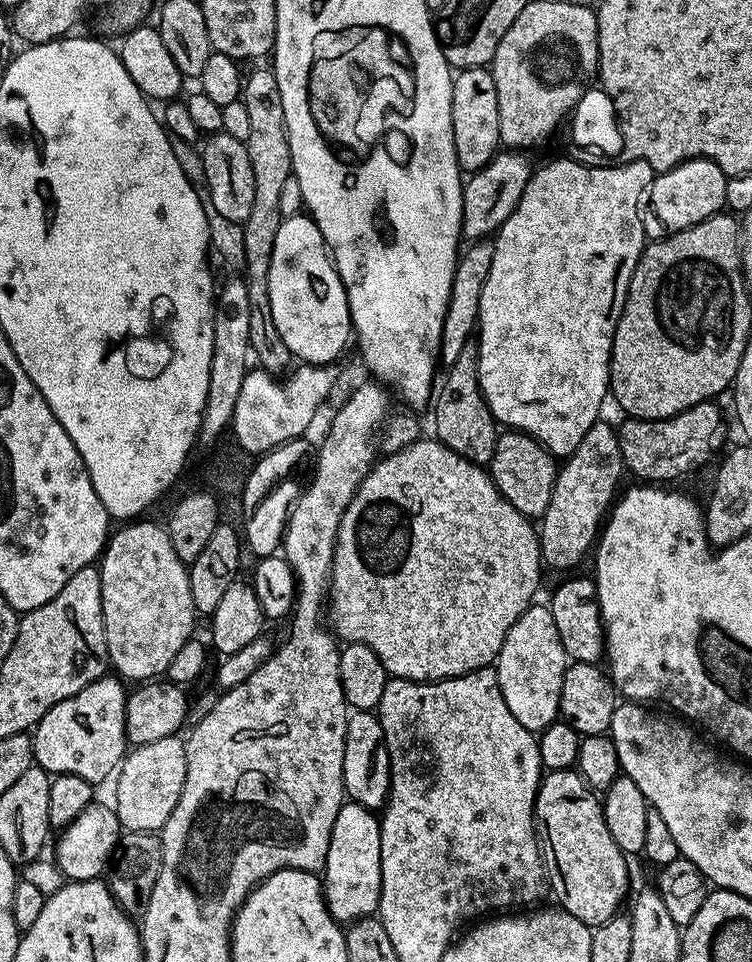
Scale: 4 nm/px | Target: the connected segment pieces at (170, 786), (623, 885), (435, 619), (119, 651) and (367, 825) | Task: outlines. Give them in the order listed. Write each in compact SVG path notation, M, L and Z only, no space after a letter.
M179 735L160 738L156 742L146 742L135 745L120 761L116 780L116 808L115 819L120 821L121 829L129 832L159 833L164 823L174 814L174 806L178 806L178 798L182 794L182 786L186 782L186 750L185 741Z
M549 771L540 781L534 818L555 903L589 926L604 924L617 915L628 892L629 857L610 838L610 830L606 830L601 797L588 787L579 772Z
M421 438L402 450L389 452L383 458L377 459L358 486L354 498L350 498L350 506L346 506L342 522L338 526L326 616L330 621L331 631L341 641L370 646L370 650L378 654L389 677L421 682L448 680L452 676L465 676L479 668L495 665L507 631L537 599L540 568L542 569L542 557L537 525L529 517L514 510L510 502L506 502L504 495L496 489L491 475L481 465L454 454L454 450L450 450L435 438Z
M135 522L123 525L122 530L116 531L109 537L108 543L105 545L105 550L100 560L100 585L102 586L103 600L103 622L106 630L106 646L108 652L109 665L115 670L117 675L123 679L136 680L132 682L148 682L164 673L167 673L171 659L185 645L186 641L193 637L194 620L198 618L196 607L193 606L193 595L190 593L190 582L188 576L188 568L185 561L178 558L178 554L174 553L174 546L171 545L167 529L163 525L156 525L152 522Z
M346 802L334 818L330 842L322 869L322 887L328 912L338 922L360 920L373 915L380 907L382 886L382 842L380 816L361 804Z

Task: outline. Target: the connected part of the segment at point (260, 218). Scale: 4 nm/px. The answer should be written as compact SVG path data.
M271 67L268 68L256 68L252 73L247 73L246 79L242 84L242 99L246 106L246 111L250 117L250 138L246 142L248 145L248 153L250 154L250 166L254 166L254 206L250 209L250 218L246 218L243 222L244 237L242 238L242 246L244 247L244 262L242 265L242 278L246 282L246 294L250 294L250 352L253 357L258 359L259 367L263 368L265 372L273 374L280 374L280 371L287 366L288 363L293 363L294 357L290 349L286 346L286 342L282 342L282 334L278 334L278 326L274 326L274 314L270 311L270 258L274 254L274 238L278 234L278 226L281 222L280 211L278 206L280 205L280 191L282 186L286 182L286 178L290 178L292 175L292 155L290 154L290 142L288 141L288 131L286 130L286 114L282 114L282 90L278 90L278 78L275 71Z

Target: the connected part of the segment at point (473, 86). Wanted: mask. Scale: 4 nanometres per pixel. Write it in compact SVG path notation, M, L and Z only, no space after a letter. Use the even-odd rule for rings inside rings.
M487 67L466 68L455 73L452 81L452 125L454 126L454 150L465 173L477 172L496 157L501 147L498 134L498 90L494 90L494 78Z

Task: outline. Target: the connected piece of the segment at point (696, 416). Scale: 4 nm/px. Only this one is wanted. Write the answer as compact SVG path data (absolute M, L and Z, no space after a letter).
M704 400L692 408L671 416L665 420L625 419L624 425L619 425L620 449L624 459L625 469L633 472L640 482L672 482L679 476L688 476L695 468L700 468L716 452L716 447L724 440L724 416L720 413L719 403Z

